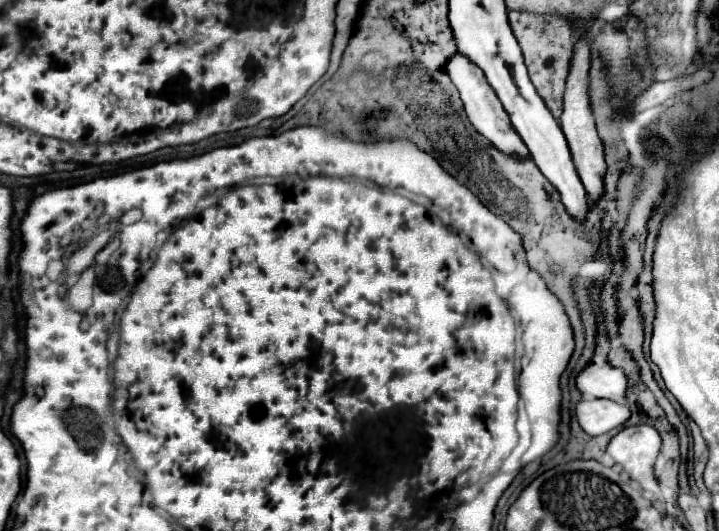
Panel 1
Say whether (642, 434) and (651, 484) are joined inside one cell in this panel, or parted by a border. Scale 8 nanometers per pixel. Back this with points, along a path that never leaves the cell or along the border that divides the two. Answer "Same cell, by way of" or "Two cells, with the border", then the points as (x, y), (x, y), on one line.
Same cell, by way of (648, 459)

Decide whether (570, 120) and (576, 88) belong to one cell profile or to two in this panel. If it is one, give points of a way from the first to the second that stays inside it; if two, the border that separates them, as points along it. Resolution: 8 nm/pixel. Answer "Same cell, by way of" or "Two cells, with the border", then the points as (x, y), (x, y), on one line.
Same cell, by way of (569, 104)

